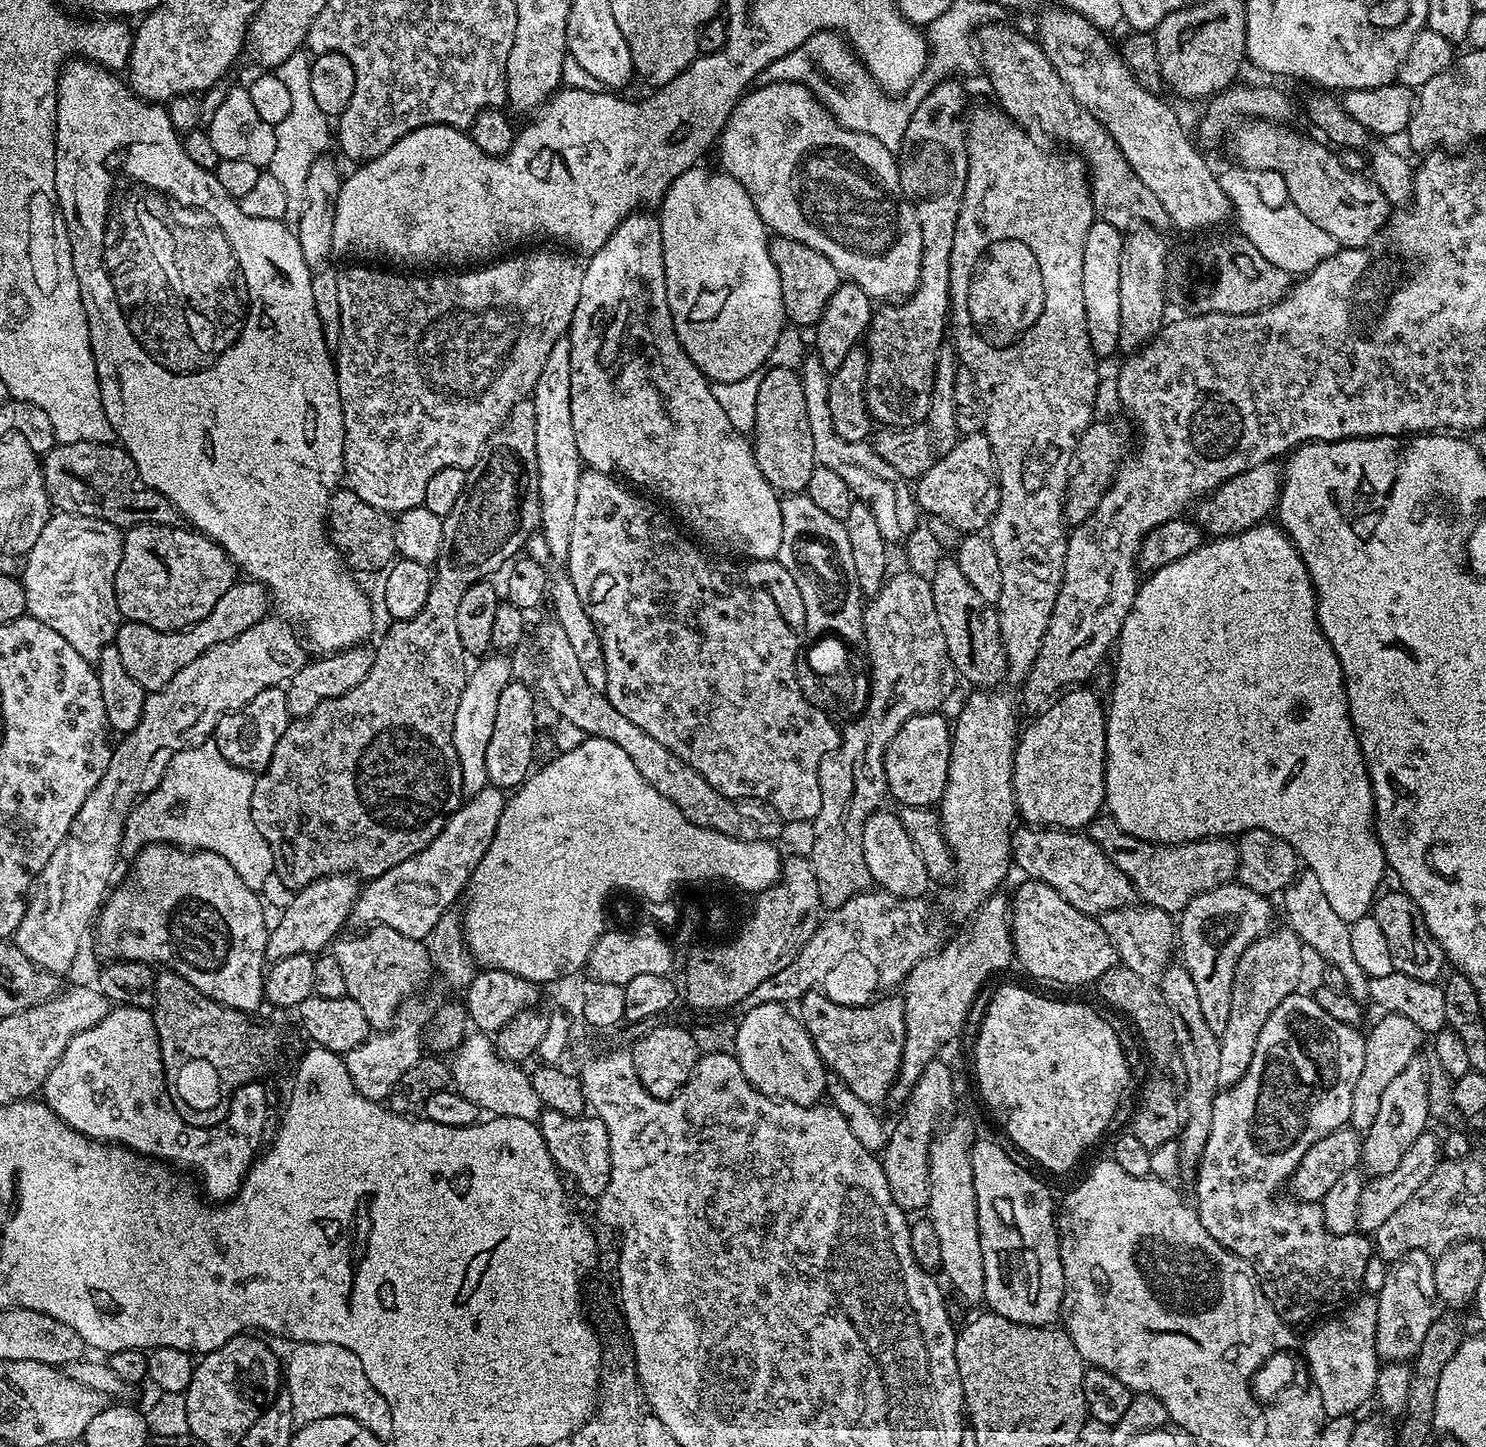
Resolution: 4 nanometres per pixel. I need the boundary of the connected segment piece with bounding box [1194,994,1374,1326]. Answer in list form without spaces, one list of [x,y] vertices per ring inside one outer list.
[[[1293,994],[1282,1002],[1278,1002],[1278,1010],[1274,1010],[1274,1014],[1270,1014],[1270,1018],[1266,1018],[1266,1026],[1262,1026],[1262,1034],[1258,1034],[1258,1046],[1254,1046],[1254,1058],[1250,1058],[1250,1066],[1246,1070],[1246,1074],[1242,1074],[1242,1078],[1233,1088],[1217,1092],[1215,1098],[1212,1099],[1214,1122],[1210,1125],[1210,1138],[1206,1138],[1206,1150],[1202,1150],[1200,1166],[1196,1169],[1194,1177],[1194,1183],[1196,1183],[1194,1207],[1200,1215],[1202,1226],[1206,1226],[1206,1230],[1210,1233],[1210,1238],[1214,1238],[1214,1242],[1218,1242],[1226,1250],[1238,1254],[1238,1258],[1242,1258],[1252,1267],[1256,1275],[1256,1283],[1259,1284],[1262,1294],[1270,1302],[1272,1309],[1289,1326],[1304,1324],[1307,1320],[1315,1321],[1317,1318],[1327,1318],[1345,1307],[1363,1289],[1363,1274],[1366,1271],[1366,1264],[1374,1255],[1373,1241],[1359,1231],[1341,1236],[1329,1231],[1325,1231],[1324,1236],[1288,1236],[1288,1231],[1291,1230],[1292,1223],[1296,1220],[1296,1212],[1284,1204],[1276,1204],[1276,1195],[1279,1194],[1280,1187],[1283,1184],[1285,1187],[1289,1183],[1292,1171],[1302,1162],[1306,1150],[1310,1150],[1310,1146],[1314,1146],[1314,1142],[1326,1138],[1326,1134],[1343,1129],[1348,1124],[1350,1102],[1354,1098],[1354,1082],[1358,1082],[1358,1074],[1362,1074],[1362,1066],[1366,1058],[1364,1036],[1356,1028],[1351,1028],[1336,1021],[1335,1018],[1330,1018],[1330,1014],[1326,1014],[1326,1010],[1322,1010],[1322,1006],[1318,1006],[1318,1002],[1311,995],[1300,995]]]

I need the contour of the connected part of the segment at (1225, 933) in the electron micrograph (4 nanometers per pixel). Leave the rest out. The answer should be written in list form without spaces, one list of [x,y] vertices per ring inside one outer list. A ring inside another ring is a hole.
[[[1233,882],[1218,886],[1214,890],[1206,890],[1206,894],[1198,894],[1184,907],[1183,912],[1179,913],[1178,948],[1179,951],[1184,951],[1182,963],[1188,969],[1190,978],[1194,978],[1194,987],[1198,990],[1198,1003],[1202,1006],[1202,1018],[1206,1018],[1206,1026],[1210,1026],[1210,1030],[1214,1030],[1214,1034],[1218,1037],[1226,1030],[1226,1022],[1230,1022],[1234,970],[1245,950],[1269,931],[1272,903],[1269,897],[1250,890],[1245,884]]]

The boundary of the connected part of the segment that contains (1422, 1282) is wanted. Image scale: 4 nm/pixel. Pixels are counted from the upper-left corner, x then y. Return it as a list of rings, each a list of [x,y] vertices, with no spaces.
[[[1410,1250],[1399,1256],[1391,1265],[1390,1275],[1376,1296],[1378,1306],[1376,1352],[1380,1355],[1381,1361],[1411,1361],[1422,1346],[1426,1330],[1430,1329],[1432,1320],[1438,1315],[1435,1269],[1433,1257],[1422,1250]]]

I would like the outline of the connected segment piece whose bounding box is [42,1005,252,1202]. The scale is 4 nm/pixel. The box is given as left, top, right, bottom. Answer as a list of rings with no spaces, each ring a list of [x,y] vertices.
[[[113,1007],[102,1022],[77,1034],[50,1070],[42,1089],[42,1100],[63,1124],[69,1124],[90,1140],[114,1144],[156,1162],[193,1164],[200,1171],[208,1191],[207,1199],[212,1202],[231,1200],[240,1191],[240,1184],[248,1175],[248,1165],[252,1163],[249,1156],[232,1156],[232,1160],[220,1156],[220,1144],[224,1144],[224,1140],[212,1140],[204,1126],[185,1124],[183,1116],[170,1103],[156,1027],[151,1013],[144,1008]]]

